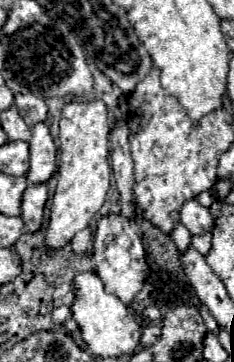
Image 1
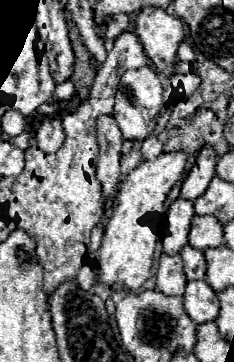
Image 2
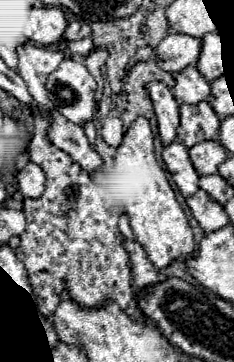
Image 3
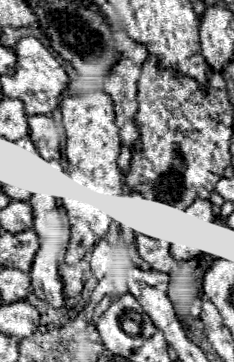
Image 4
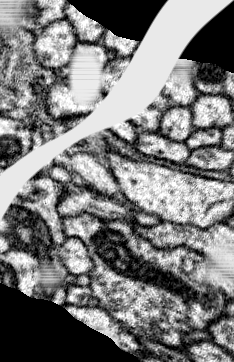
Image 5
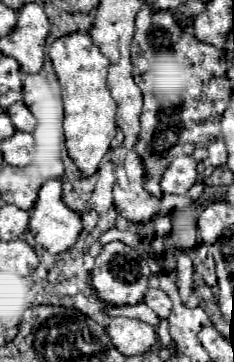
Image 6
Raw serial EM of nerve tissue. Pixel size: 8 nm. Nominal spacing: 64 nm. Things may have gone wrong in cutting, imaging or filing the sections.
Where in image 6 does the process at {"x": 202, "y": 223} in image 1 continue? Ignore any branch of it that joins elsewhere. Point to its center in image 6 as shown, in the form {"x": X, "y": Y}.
{"x": 182, "y": 174}

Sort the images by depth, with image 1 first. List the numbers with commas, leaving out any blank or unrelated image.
1, 2, 3, 4, 5, 6

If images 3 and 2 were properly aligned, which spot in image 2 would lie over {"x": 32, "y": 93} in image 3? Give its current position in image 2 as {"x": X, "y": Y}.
{"x": 104, "y": 72}

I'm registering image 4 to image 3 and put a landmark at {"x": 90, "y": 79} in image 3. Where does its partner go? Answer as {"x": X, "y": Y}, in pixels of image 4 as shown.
{"x": 101, "y": 325}

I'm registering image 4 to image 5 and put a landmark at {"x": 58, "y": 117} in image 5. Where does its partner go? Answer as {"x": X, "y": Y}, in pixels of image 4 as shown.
{"x": 79, "y": 294}

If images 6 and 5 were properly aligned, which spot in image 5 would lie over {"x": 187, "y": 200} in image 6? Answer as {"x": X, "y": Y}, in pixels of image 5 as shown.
{"x": 54, "y": 253}

